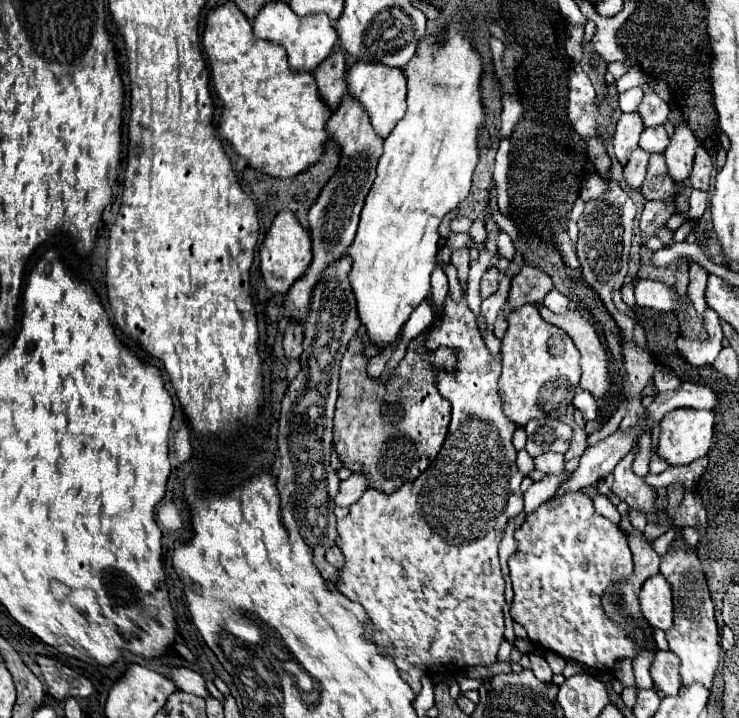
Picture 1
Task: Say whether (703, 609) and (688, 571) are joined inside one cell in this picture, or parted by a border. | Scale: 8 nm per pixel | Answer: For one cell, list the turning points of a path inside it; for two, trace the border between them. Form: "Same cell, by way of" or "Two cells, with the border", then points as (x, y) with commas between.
Same cell, by way of (702, 609)

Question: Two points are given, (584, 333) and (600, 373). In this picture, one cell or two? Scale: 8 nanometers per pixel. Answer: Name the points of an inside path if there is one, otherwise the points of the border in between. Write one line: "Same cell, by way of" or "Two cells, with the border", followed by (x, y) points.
Same cell, by way of (587, 357)

